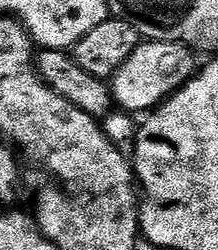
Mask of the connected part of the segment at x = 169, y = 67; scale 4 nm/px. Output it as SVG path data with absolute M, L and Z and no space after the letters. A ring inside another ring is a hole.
M141 41L137 48L118 68L118 72L110 79L110 89L115 105L132 114L143 115L156 109L172 94L176 94L191 80L198 69L197 55L188 47L177 42L150 42Z

